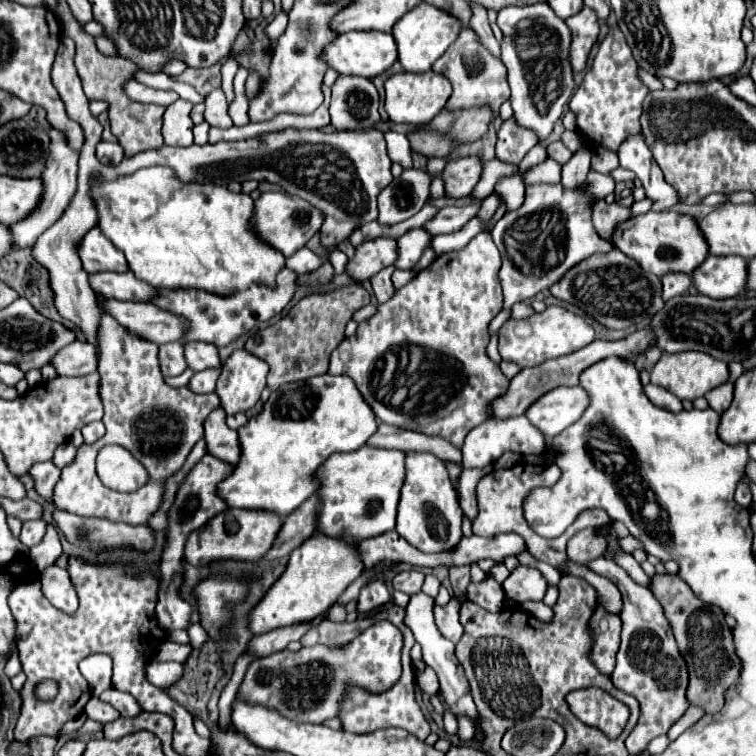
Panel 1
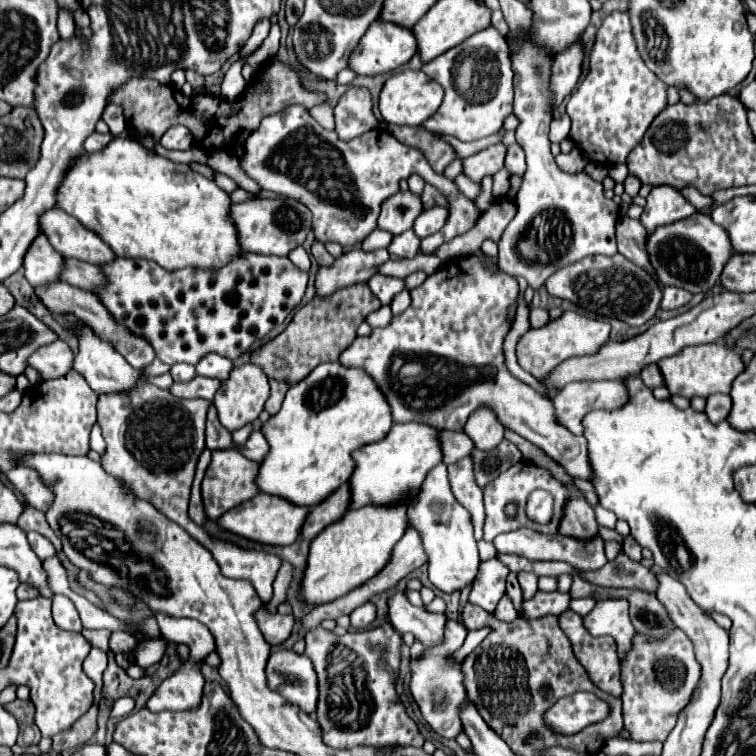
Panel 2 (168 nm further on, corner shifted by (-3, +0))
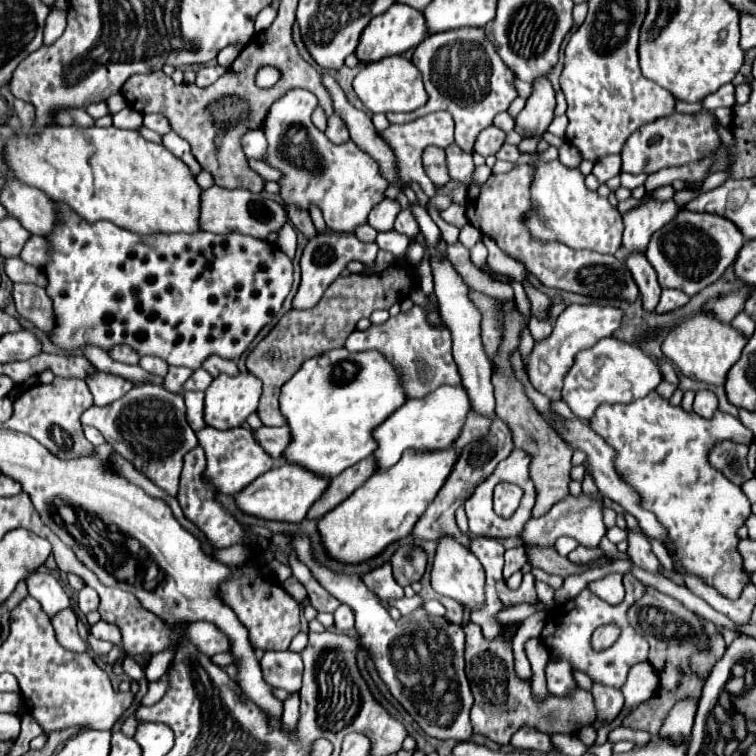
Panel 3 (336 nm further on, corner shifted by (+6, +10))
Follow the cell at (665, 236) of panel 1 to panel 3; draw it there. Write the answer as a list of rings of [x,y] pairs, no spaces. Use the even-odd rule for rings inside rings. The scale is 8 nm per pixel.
[[[681,209],[675,221],[667,223],[651,237],[645,255],[655,269],[657,281],[663,289],[679,289],[693,297],[707,285],[715,283],[725,273],[725,269],[735,263],[743,243],[743,233],[739,233],[731,221],[711,213],[693,213]]]

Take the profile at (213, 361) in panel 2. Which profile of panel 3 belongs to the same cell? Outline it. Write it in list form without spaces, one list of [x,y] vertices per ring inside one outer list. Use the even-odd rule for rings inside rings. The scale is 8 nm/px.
[[[209,357],[209,359],[203,363],[203,369],[209,371],[213,377],[219,377],[221,373],[227,373],[227,375],[233,377],[233,375],[239,373],[235,361],[227,361],[227,359],[221,359],[221,357]]]

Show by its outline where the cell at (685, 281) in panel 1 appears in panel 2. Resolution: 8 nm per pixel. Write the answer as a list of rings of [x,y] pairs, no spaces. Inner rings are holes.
[[[664,287],[662,291],[664,291],[662,303],[660,303],[662,309],[678,309],[678,307],[686,305],[692,299],[692,293],[684,291],[680,287]]]

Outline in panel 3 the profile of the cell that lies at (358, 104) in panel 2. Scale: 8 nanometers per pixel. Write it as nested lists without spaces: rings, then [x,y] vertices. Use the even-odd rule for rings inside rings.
[[[333,113],[333,115],[329,117],[329,121],[327,121],[325,135],[327,135],[327,137],[331,139],[331,143],[335,143],[335,145],[341,145],[341,143],[345,143],[345,141],[349,139],[349,133],[347,133],[343,121],[341,121],[335,113]]]

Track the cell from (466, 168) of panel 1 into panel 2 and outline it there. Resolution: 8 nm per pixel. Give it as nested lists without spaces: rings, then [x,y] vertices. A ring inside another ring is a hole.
[[[498,143],[472,157],[462,159],[464,175],[470,177],[474,183],[480,183],[486,175],[494,175],[504,167],[504,153],[506,153],[506,145]]]

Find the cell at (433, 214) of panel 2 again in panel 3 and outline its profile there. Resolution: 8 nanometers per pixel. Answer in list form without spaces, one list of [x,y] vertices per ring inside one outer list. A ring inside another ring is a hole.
[[[405,209],[405,211],[401,211],[397,215],[397,219],[395,219],[395,231],[397,233],[403,233],[407,237],[415,237],[419,233],[417,223],[415,223],[415,219],[413,219],[413,215],[411,215],[409,209]]]

